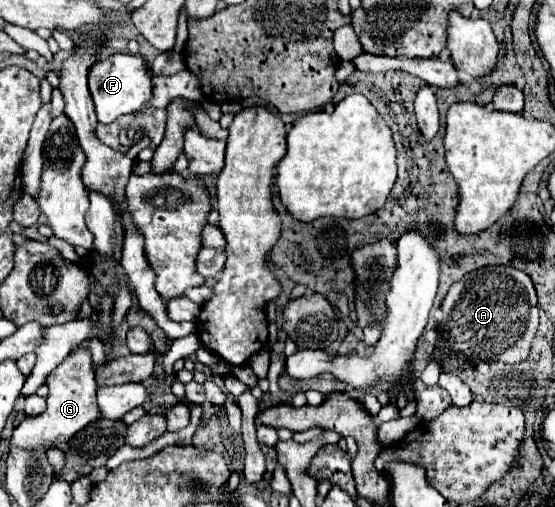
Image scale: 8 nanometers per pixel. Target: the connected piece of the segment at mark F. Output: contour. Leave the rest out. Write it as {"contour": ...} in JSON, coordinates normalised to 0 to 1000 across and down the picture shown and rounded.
{"contour":[[[205,107],[191,118],[184,114],[162,138],[162,185],[169,197],[177,241],[202,245],[220,225],[249,221],[252,209],[274,193],[270,138],[256,114],[238,107]]]}

